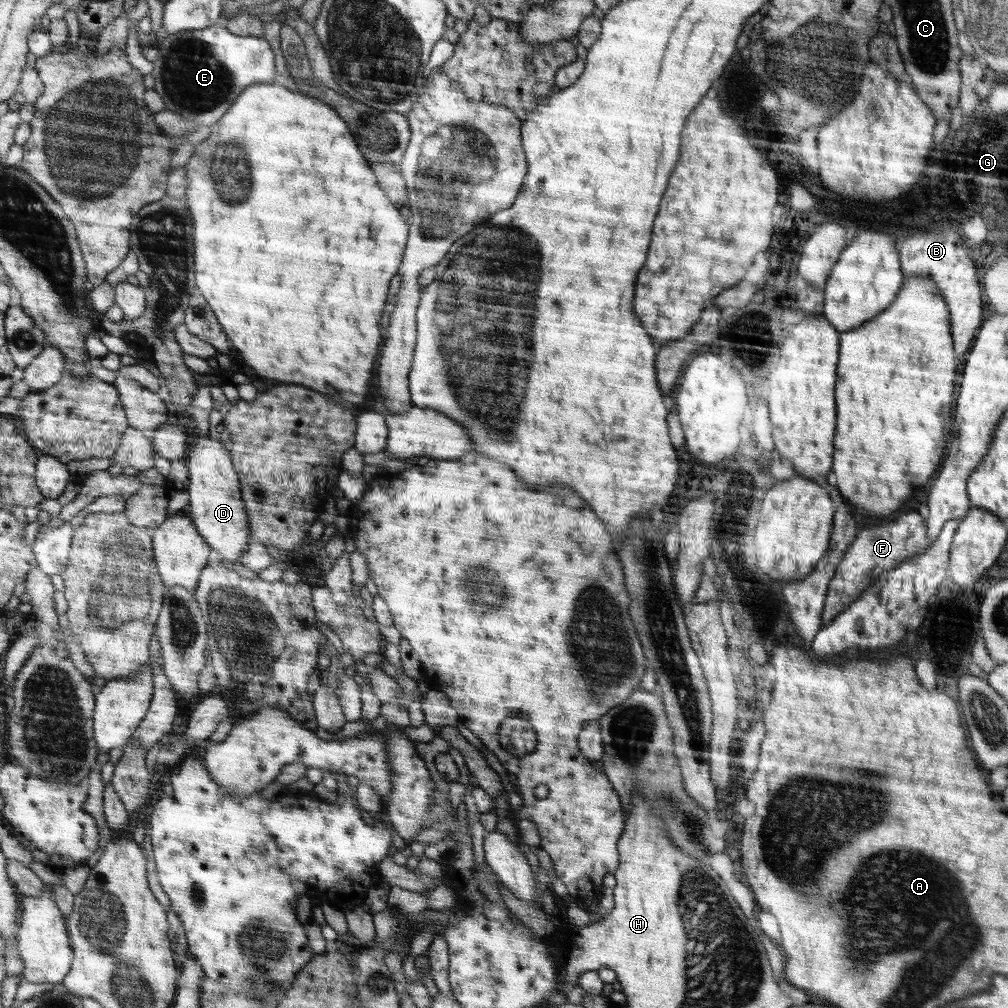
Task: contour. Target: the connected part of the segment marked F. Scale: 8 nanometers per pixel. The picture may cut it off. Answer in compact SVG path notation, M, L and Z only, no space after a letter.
M918 510L900 514L895 521L888 521L888 524L876 524L872 528L862 528L859 532L857 531L855 542L849 546L847 554L839 562L828 585L821 614L821 628L831 624L840 613L859 600L861 594L876 582L883 572L896 568L905 558L922 554L928 547L927 524Z

